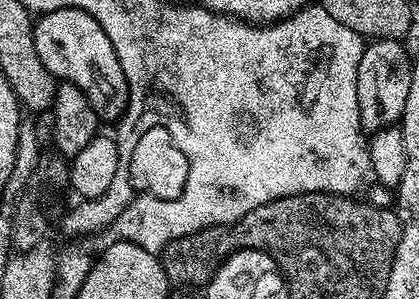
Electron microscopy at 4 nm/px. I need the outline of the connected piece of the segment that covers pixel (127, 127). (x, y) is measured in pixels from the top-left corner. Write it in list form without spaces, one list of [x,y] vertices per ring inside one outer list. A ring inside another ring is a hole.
[[[129,87],[128,105],[120,119],[116,123],[117,129],[114,131],[114,138],[117,145],[118,163],[114,178],[111,180],[105,193],[90,199],[82,199],[78,205],[62,219],[62,229],[66,233],[94,233],[103,232],[110,227],[119,213],[126,209],[126,205],[135,198],[136,190],[130,179],[130,162],[134,155],[134,148],[138,145],[138,140],[148,129],[154,128],[152,119],[148,119],[148,103],[144,103],[144,87],[140,87],[140,95],[136,95],[136,87]]]

